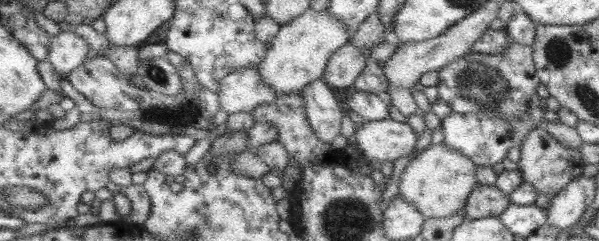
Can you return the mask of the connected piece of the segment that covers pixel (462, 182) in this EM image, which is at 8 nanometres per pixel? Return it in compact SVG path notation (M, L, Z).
M445 142L433 143L405 169L401 176L400 193L428 219L440 219L461 213L466 215L468 200L480 184L477 171L478 164L460 150L455 150Z

